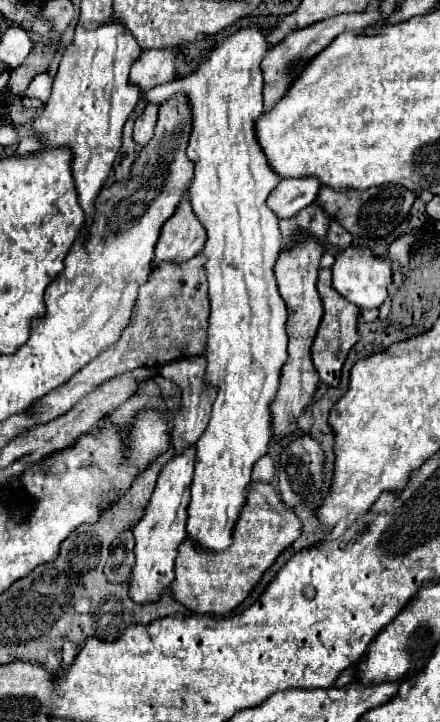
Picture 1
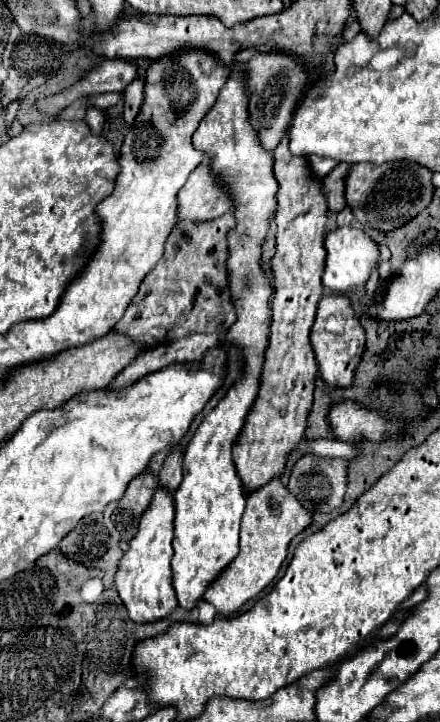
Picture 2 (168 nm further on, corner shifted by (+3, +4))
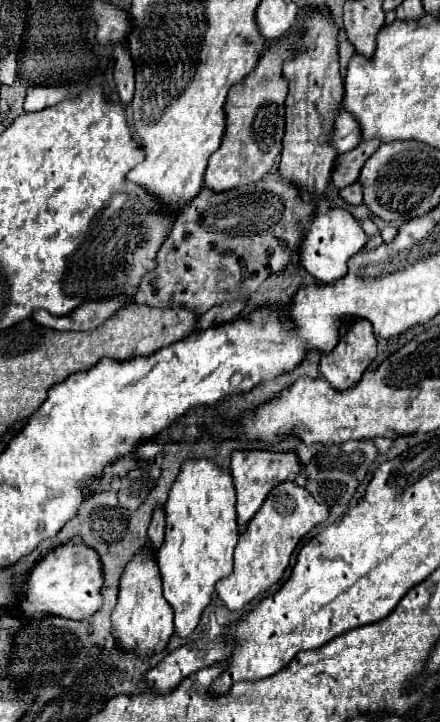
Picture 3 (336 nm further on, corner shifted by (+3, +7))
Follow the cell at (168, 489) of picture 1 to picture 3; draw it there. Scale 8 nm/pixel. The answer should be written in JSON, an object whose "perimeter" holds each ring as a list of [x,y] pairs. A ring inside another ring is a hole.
{"perimeter":[[[146,544],[132,556],[132,560],[126,564],[120,576],[118,604],[112,612],[116,642],[124,650],[128,648],[142,656],[152,656],[154,652],[160,652],[168,644],[168,638],[174,632],[172,620],[174,620],[172,606],[162,596],[162,580],[156,564],[156,552]]]}

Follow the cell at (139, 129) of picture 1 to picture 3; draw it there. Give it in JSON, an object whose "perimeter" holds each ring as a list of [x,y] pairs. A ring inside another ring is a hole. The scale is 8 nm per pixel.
{"perimeter":[[[116,48],[114,58],[116,58],[116,66],[114,66],[116,90],[122,104],[128,106],[134,96],[134,64],[128,54],[128,48]]]}

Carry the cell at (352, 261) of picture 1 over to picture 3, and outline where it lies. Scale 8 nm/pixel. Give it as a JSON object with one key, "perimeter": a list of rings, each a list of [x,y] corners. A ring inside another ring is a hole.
{"perimeter":[[[330,208],[326,212],[318,212],[300,244],[300,262],[302,266],[320,282],[332,284],[346,276],[348,260],[364,250],[368,242],[366,232],[362,230],[360,222],[342,208]]]}

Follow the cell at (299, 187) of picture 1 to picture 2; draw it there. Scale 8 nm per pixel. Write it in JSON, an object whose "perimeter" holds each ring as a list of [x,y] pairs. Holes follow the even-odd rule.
{"perimeter":[[[310,155],[310,167],[316,177],[326,177],[334,167],[338,165],[336,159],[330,157],[320,157],[320,155]]]}

